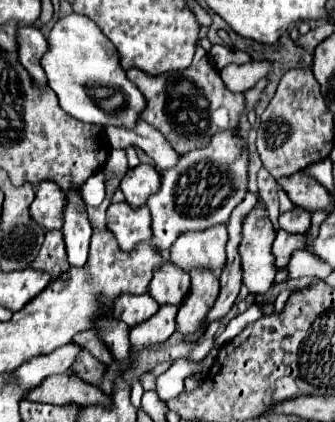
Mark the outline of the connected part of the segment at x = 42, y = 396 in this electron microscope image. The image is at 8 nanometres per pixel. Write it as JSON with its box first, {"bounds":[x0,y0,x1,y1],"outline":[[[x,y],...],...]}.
{"bounds":[26,374,110,406],"outline":[[[56,374],[44,378],[38,388],[26,394],[26,400],[32,402],[48,402],[48,404],[80,404],[94,406],[102,402],[110,402],[110,394],[104,394],[100,388],[82,382],[80,378],[72,378],[68,374]]]}

